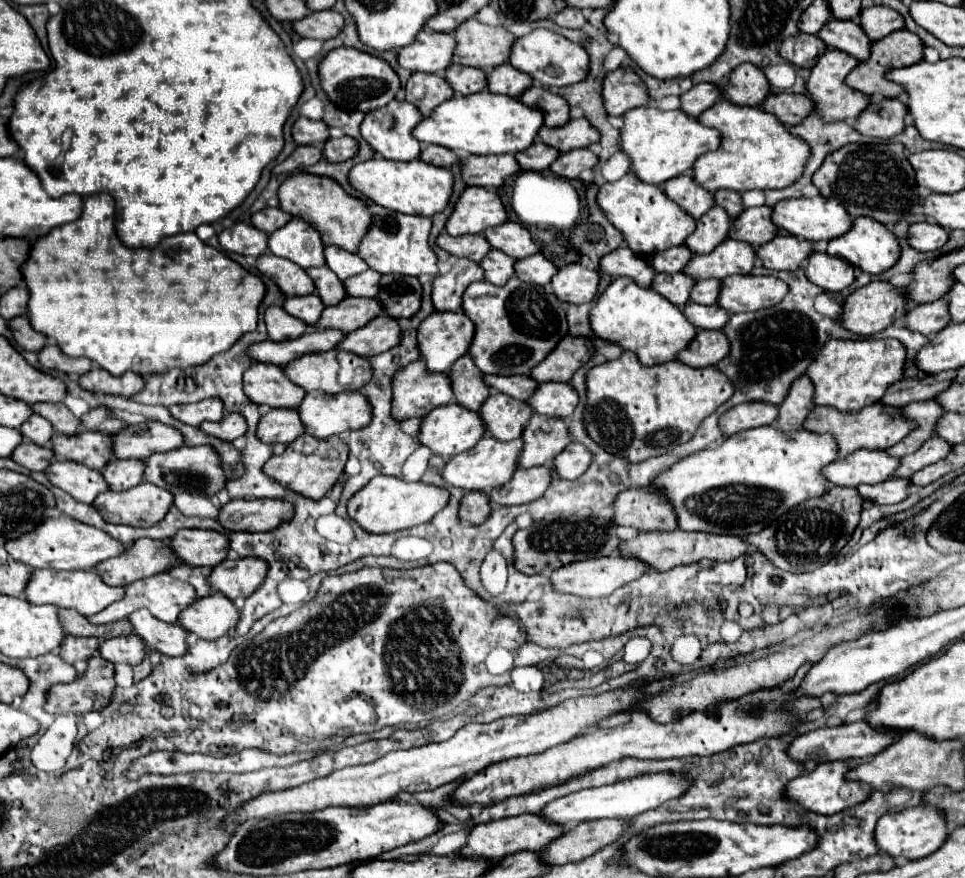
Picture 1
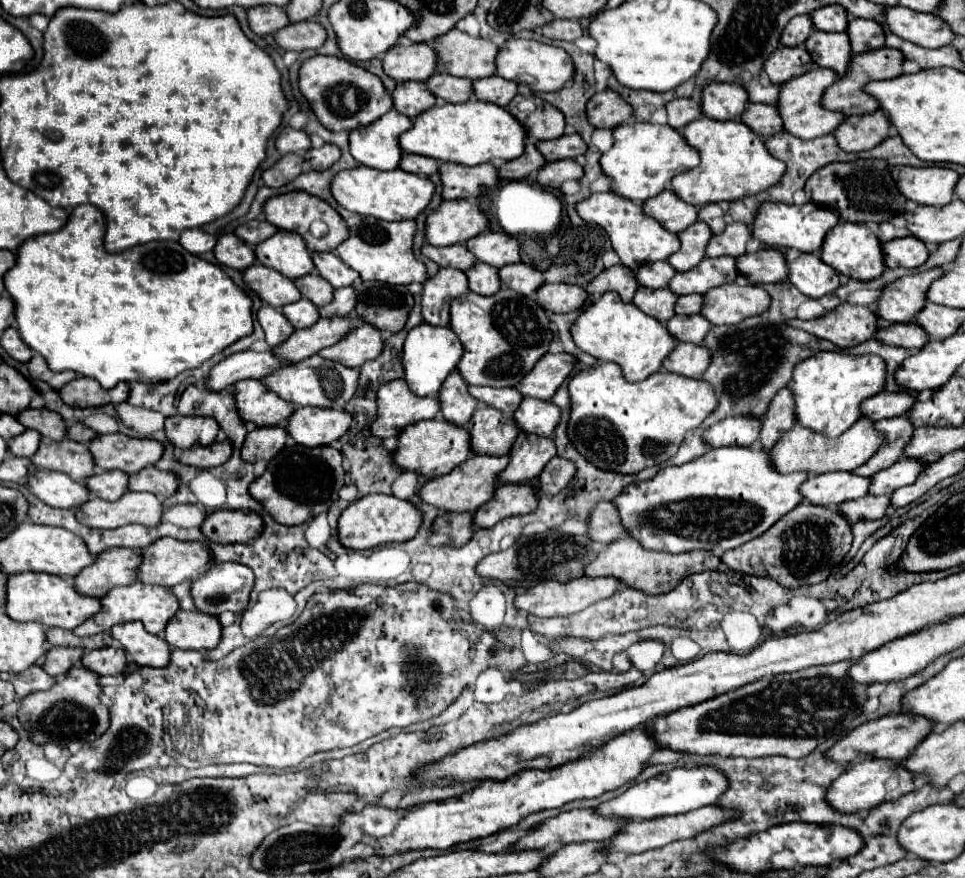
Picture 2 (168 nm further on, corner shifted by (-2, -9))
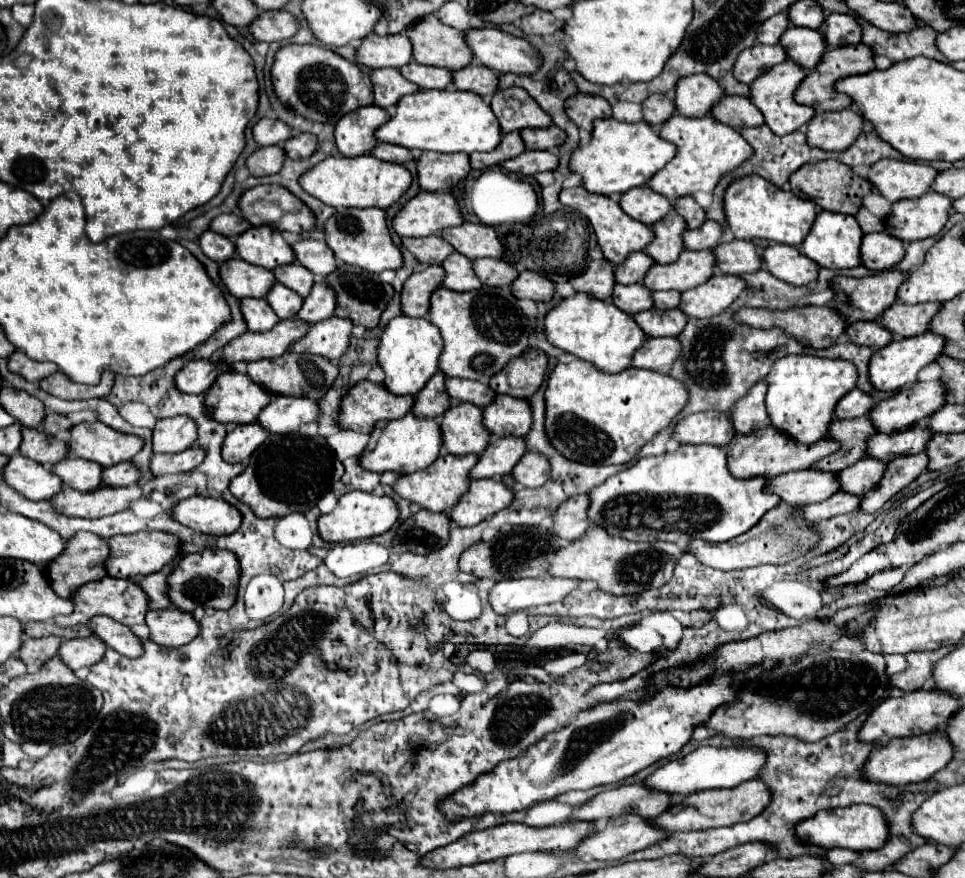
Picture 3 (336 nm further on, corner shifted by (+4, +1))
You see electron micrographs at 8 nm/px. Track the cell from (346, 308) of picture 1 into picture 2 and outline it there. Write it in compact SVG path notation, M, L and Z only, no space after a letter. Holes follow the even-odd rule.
M319 318L313 326L295 330L281 348L273 348L273 354L277 354L285 364L301 362L303 358L317 354L321 348L333 346L349 332L349 328L351 324L347 318Z

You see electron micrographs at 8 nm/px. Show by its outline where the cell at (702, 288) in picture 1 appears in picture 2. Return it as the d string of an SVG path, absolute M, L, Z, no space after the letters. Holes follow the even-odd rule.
M689 294L689 296L679 296L675 304L675 314L699 314L703 304L701 294Z

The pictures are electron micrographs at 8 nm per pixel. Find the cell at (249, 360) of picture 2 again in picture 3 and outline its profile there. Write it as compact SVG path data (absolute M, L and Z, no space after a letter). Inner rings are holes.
M191 360L183 366L181 372L175 376L175 384L181 392L187 394L205 394L215 378L223 372L233 372L231 364L219 364L219 360Z

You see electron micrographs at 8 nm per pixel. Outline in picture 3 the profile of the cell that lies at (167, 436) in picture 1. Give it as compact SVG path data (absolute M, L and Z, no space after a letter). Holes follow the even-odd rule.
M81 422L73 426L69 444L71 454L99 462L105 468L131 460L143 448L139 436L117 432L103 422Z

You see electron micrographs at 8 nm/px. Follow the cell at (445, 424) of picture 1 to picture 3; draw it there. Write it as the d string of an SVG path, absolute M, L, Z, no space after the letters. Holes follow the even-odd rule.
M409 412L407 416L397 420L383 420L373 428L369 436L369 444L363 450L361 464L371 472L395 470L395 472L411 474L429 468L439 458L441 448L443 448L443 432L439 422L435 418L419 418L413 412Z

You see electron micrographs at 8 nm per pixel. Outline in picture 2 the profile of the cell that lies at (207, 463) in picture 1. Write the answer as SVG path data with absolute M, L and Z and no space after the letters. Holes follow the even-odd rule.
M147 466L137 474L129 476L129 490L133 492L151 492L157 498L165 500L177 492L177 476L173 472L161 472L155 466Z

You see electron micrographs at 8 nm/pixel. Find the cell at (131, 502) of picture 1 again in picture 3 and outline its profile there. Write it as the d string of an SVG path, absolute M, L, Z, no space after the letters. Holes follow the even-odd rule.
M137 484L125 488L101 486L95 492L79 492L73 488L63 488L59 496L51 498L51 504L55 504L55 510L63 512L65 516L103 518L109 514L129 510L131 502L141 498L143 498L143 490Z

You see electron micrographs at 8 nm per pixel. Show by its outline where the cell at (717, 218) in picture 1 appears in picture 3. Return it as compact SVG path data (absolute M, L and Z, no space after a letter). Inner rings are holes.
M677 212L667 214L663 220L651 226L655 232L655 240L647 246L647 254L659 264L671 264L685 250L683 232L687 230L687 222Z

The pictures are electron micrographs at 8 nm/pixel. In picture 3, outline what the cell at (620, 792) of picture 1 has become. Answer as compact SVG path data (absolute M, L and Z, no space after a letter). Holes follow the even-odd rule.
M699 746L691 754L679 760L671 760L665 766L657 768L643 780L643 786L651 792L667 792L671 796L689 796L701 790L715 790L715 788L733 788L745 780L757 776L759 768L763 766L763 752L757 748L745 746L731 746L731 748L713 748L713 746Z

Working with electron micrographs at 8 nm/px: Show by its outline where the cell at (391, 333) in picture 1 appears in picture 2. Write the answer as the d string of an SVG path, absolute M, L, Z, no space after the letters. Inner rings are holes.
M361 324L349 330L349 334L345 334L345 338L341 338L337 344L319 350L319 356L333 362L341 362L347 368L361 368L367 360L377 358L381 350L381 332L375 326Z

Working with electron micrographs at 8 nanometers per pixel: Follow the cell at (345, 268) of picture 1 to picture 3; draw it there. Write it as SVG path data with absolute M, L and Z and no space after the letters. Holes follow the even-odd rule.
M303 238L301 242L297 242L293 246L297 262L303 264L307 270L311 270L317 276L329 276L331 272L335 272L337 264L335 264L335 256L331 252L331 248L325 242L315 242L313 238Z

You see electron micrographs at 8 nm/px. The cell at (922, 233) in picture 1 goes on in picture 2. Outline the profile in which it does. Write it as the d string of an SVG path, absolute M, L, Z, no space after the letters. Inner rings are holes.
M907 236L907 238L897 238L891 242L885 242L883 258L885 258L887 268L899 268L899 266L917 268L929 258L929 250L921 240Z

